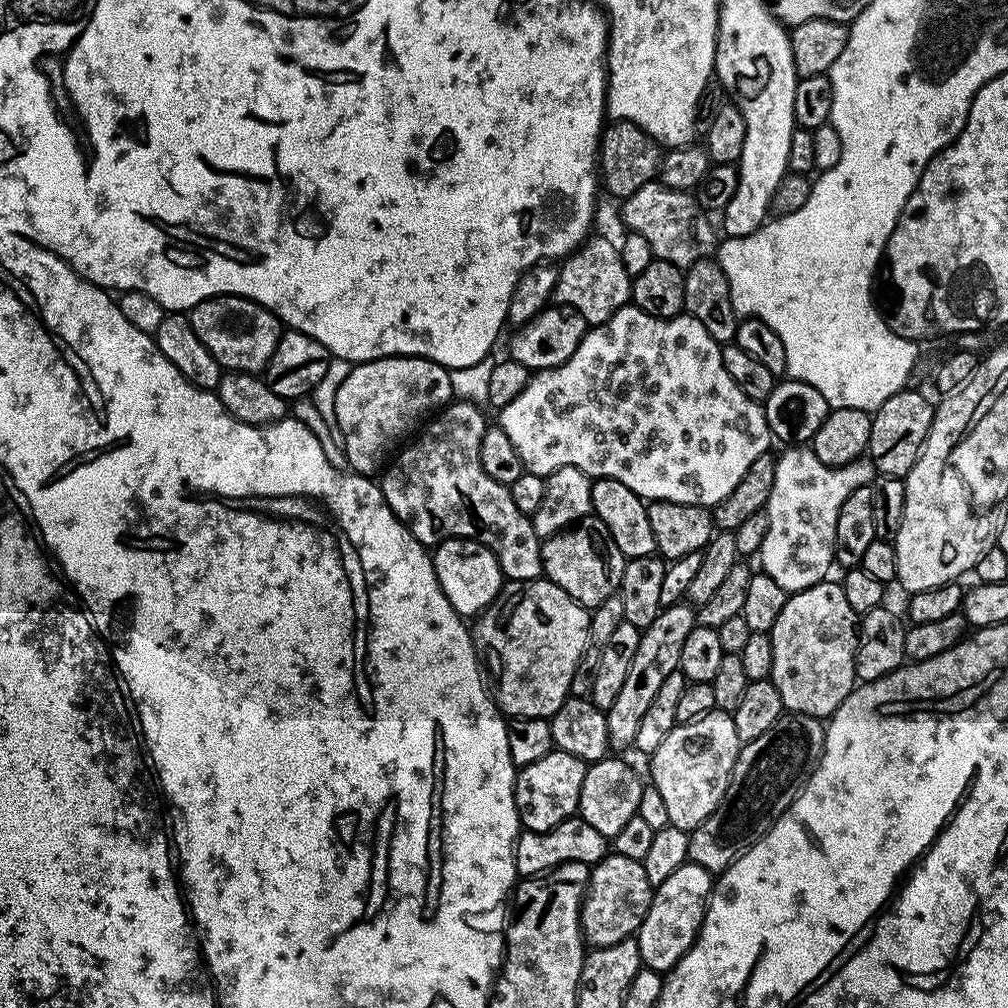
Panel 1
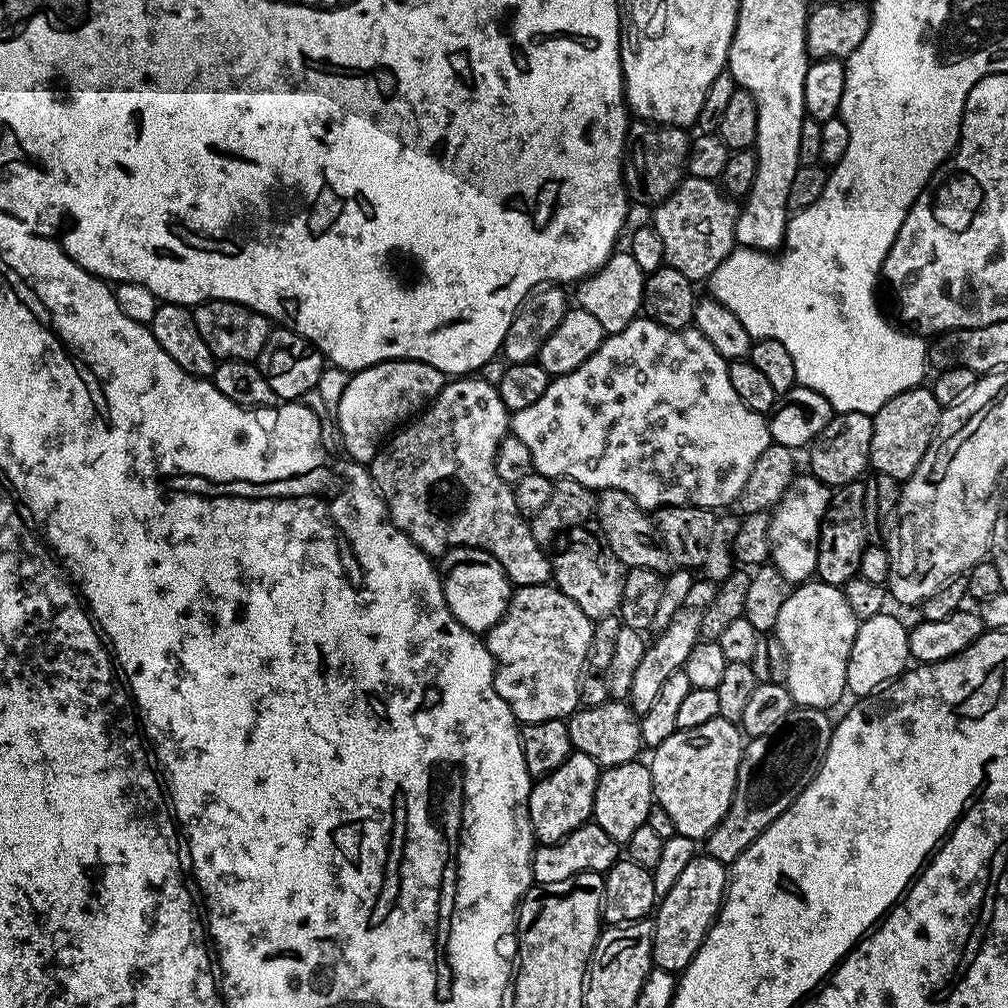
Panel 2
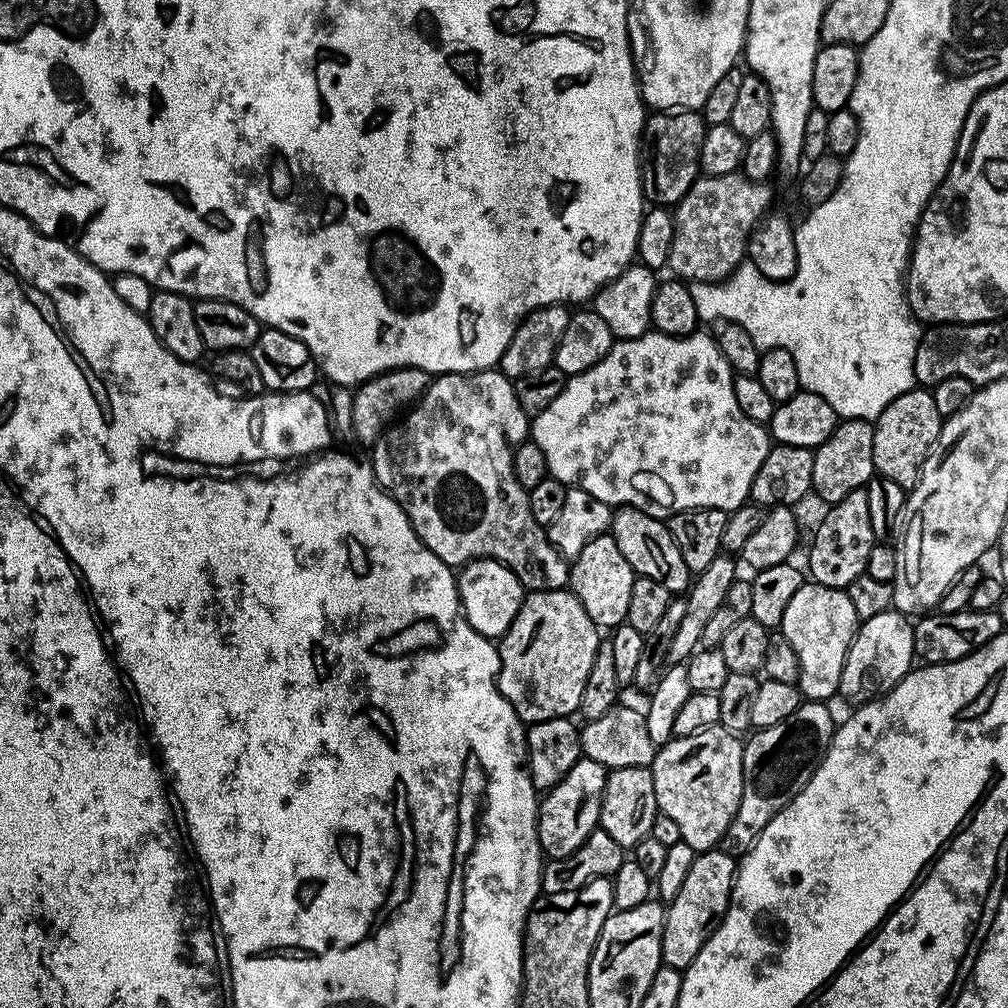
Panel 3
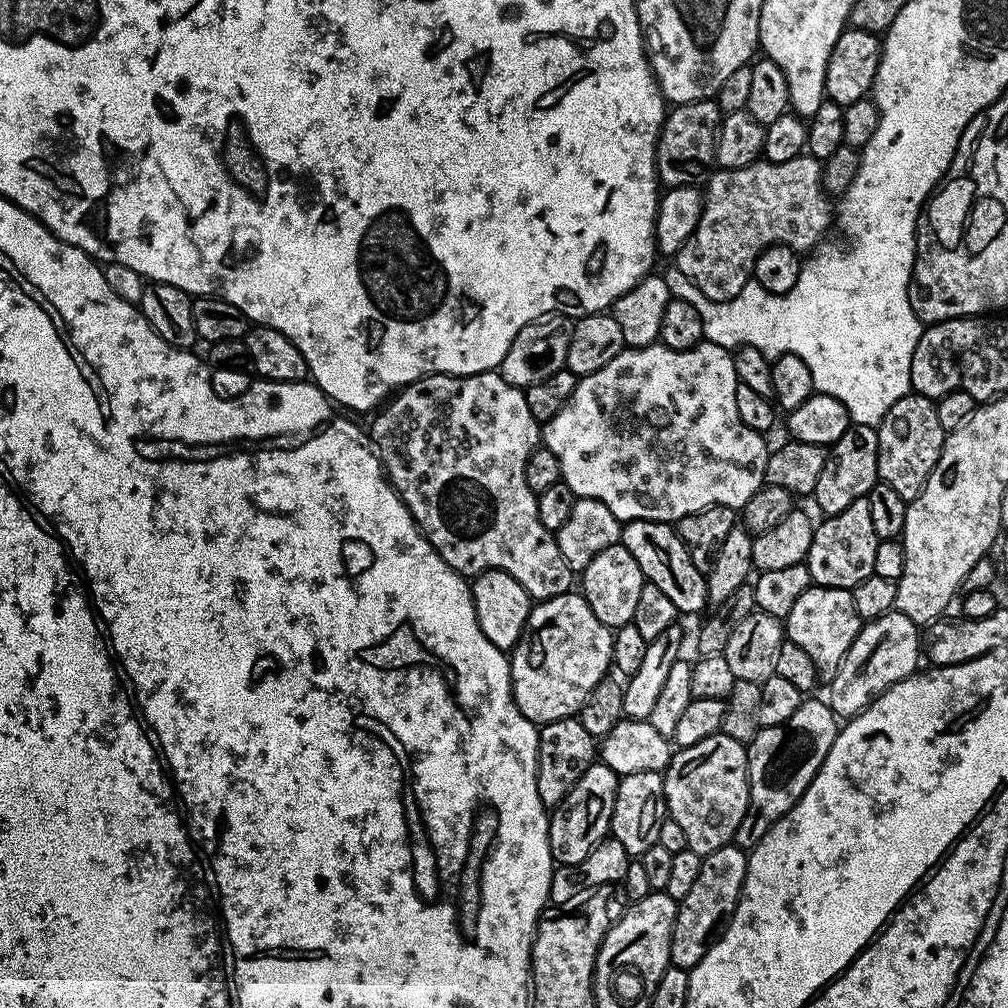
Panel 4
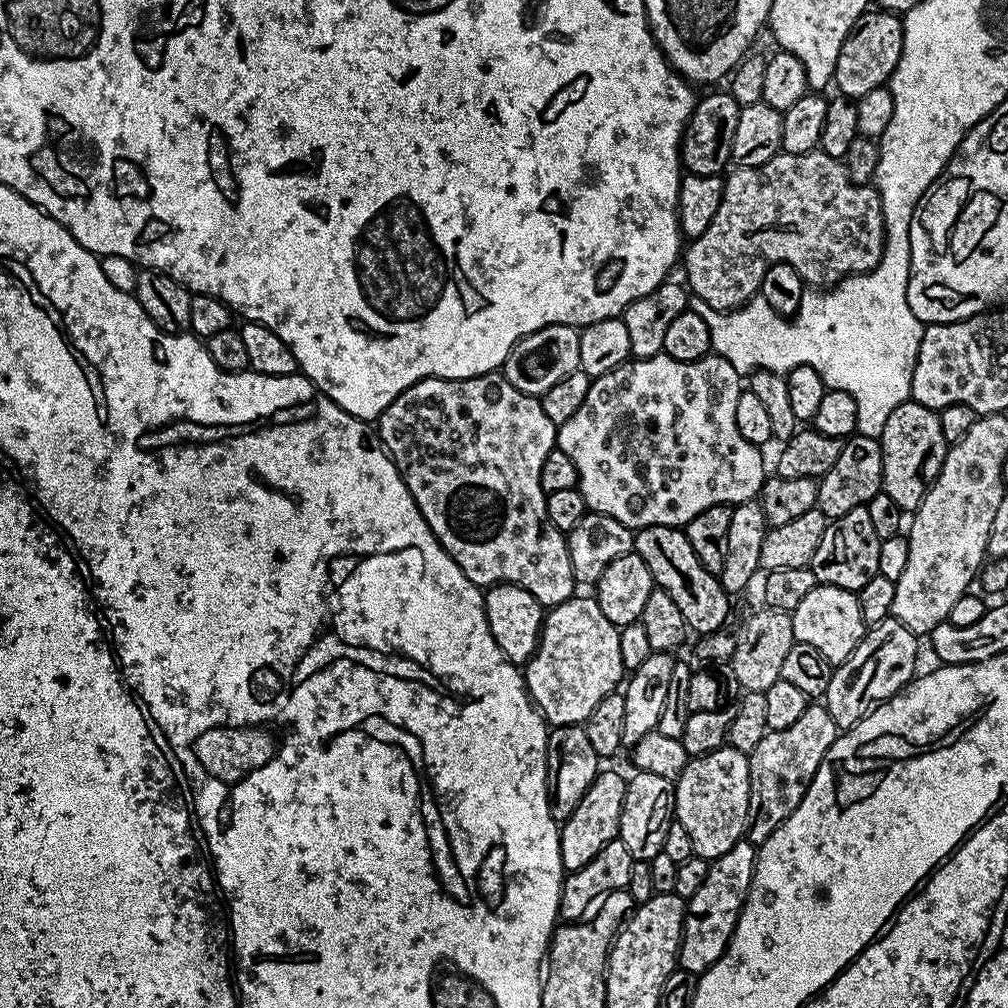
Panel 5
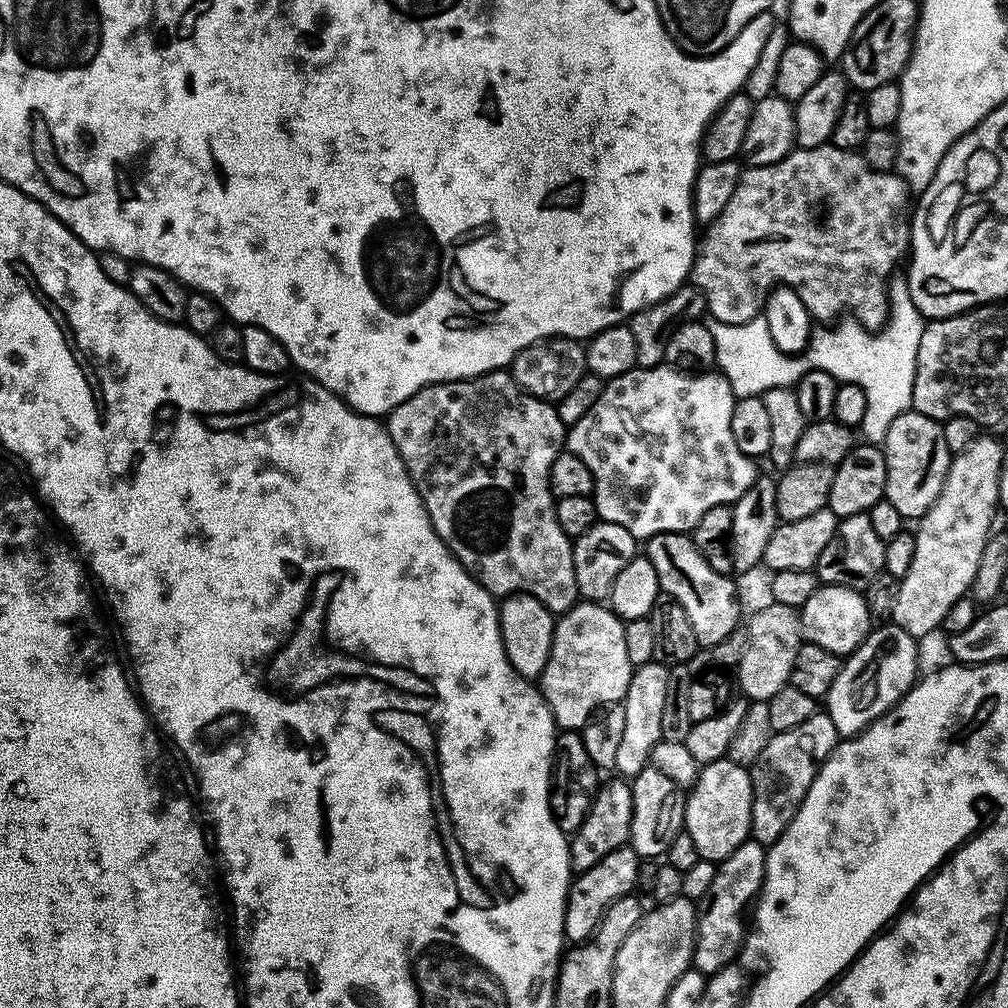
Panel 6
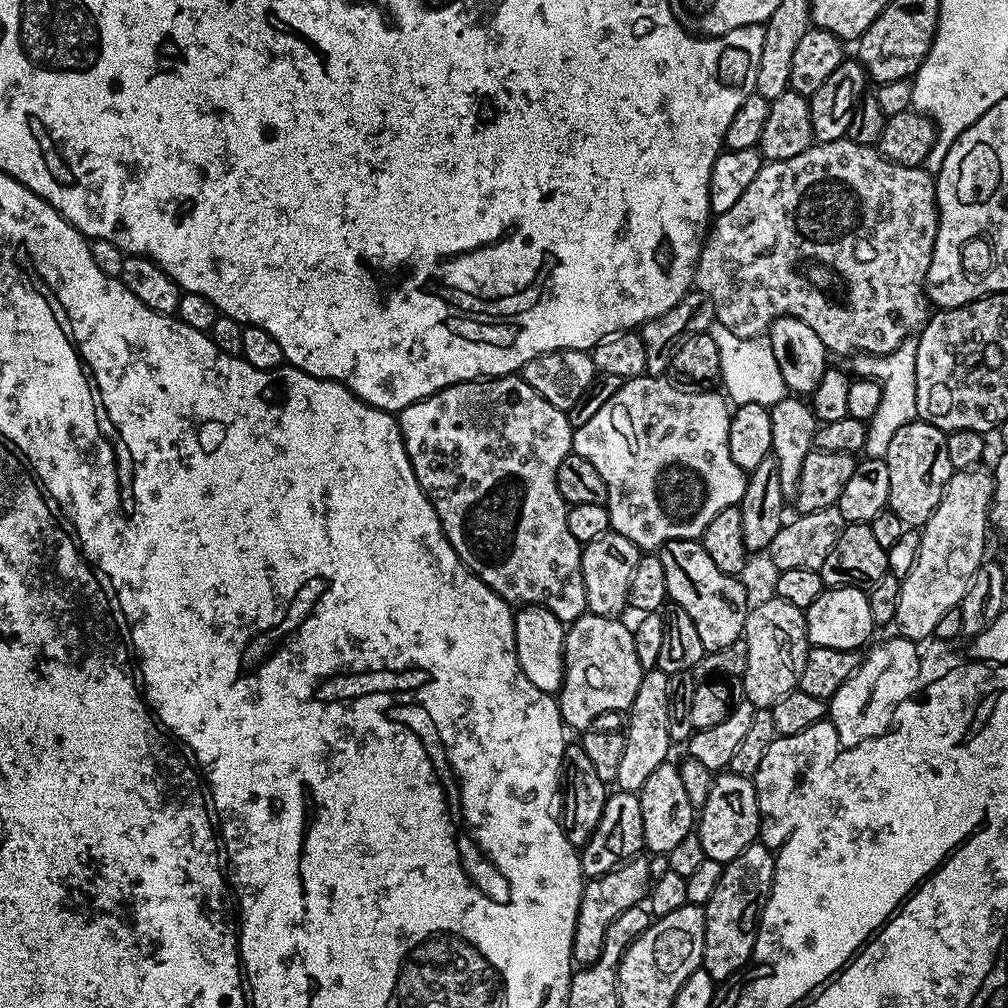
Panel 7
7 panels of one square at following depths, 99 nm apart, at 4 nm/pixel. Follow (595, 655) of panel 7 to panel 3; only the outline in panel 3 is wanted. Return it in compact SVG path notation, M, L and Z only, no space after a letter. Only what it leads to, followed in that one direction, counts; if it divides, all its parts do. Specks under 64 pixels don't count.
M555 588L549 592L529 591L524 597L522 606L510 622L510 626L499 637L500 672L496 676L496 685L500 693L514 706L525 725L531 726L559 716L571 717L582 702L582 689L586 687L586 678L590 666L594 666L594 654L602 639L601 629L582 610L582 602L570 590Z

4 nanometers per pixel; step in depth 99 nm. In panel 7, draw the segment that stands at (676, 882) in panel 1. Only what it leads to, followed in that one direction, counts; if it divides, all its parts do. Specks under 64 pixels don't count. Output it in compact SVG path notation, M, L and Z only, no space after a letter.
M759 842L746 846L738 858L724 865L722 878L714 886L704 910L704 963L703 968L710 978L717 982L727 982L743 972L752 958L756 931L760 925L760 915L768 901L774 882L776 858L773 849Z

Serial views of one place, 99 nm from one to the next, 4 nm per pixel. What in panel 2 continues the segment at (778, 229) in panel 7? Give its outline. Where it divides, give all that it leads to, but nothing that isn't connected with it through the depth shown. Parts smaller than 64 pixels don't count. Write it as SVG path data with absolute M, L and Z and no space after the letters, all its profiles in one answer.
M685 175L680 185L663 202L655 205L653 212L656 213L650 220L651 228L662 238L665 265L686 274L686 278L693 282L707 281L708 276L714 274L714 270L718 270L718 266L722 266L722 262L732 253L733 248L737 247L734 234L737 211L737 201L726 195L717 181Z

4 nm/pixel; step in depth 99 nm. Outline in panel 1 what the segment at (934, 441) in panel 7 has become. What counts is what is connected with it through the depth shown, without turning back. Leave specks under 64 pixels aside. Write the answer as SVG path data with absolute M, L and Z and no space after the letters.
M905 390L886 398L886 402L882 402L882 406L871 413L872 425L867 455L879 475L901 478L907 476L916 465L930 434L933 411L933 401L928 401L920 392Z

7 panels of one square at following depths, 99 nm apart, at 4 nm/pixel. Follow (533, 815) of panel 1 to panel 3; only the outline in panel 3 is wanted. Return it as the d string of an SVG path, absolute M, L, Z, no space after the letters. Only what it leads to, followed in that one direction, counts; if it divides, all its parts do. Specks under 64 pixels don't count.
M582 758L570 766L570 774L558 782L558 786L548 789L539 797L536 810L536 829L540 851L548 860L566 858L590 838L595 828L600 827L602 814L602 794L606 790L609 769L598 762Z

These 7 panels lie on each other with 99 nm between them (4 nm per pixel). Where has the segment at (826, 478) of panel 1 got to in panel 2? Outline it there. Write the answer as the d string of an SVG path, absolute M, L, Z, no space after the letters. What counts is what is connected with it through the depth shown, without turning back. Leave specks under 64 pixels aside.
M797 475L790 491L780 499L770 516L770 535L772 537L771 563L794 586L799 586L816 576L820 533L834 503L834 492L823 484L817 476Z

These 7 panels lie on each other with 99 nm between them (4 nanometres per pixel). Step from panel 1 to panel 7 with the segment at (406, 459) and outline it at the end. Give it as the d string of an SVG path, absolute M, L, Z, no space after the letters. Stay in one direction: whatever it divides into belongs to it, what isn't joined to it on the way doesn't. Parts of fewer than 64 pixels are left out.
M523 375L493 376L478 380L463 380L457 384L446 386L438 390L432 396L426 396L423 400L406 406L398 414L400 421L400 433L406 446L406 454L412 463L414 474L422 486L428 500L434 506L434 510L440 519L440 525L444 531L444 537L454 546L458 558L474 573L479 580L486 582L490 590L498 593L503 600L513 606L527 606L537 604L540 608L550 610L554 618L558 618L566 626L573 624L579 616L586 611L586 590L582 586L582 558L580 550L582 545L576 541L574 534L570 534L570 526L566 526L566 514L569 505L565 504L562 494L558 494L558 466L562 458L566 458L572 451L572 433L574 429L568 421L568 414L558 410L558 406L550 406L538 390L534 390L525 382Z

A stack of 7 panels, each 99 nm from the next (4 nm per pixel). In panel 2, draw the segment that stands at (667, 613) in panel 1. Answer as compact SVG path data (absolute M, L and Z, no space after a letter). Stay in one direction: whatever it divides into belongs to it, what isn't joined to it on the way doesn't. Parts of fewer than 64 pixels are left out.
M703 578L693 579L686 602L682 602L680 609L674 613L670 626L666 626L666 630L657 632L651 637L646 654L642 654L642 662L634 673L634 682L630 685L627 703L633 712L643 714L646 710L650 710L654 698L658 698L658 690L662 690L662 682L666 682L670 674L683 669L690 650L694 650L694 646L700 640L702 614L706 606L710 606L715 593L716 584L713 581Z

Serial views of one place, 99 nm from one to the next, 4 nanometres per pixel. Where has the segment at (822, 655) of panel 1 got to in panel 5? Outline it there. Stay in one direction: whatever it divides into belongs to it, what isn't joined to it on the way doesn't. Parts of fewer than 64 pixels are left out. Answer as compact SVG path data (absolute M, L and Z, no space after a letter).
M817 584L790 615L796 643L814 646L814 650L819 650L833 666L850 658L866 631L859 595L829 584Z

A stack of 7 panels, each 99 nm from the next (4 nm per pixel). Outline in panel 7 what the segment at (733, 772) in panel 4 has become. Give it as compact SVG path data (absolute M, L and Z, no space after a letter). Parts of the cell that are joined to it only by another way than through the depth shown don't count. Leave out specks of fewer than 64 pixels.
M727 770L719 773L713 779L706 802L698 809L694 831L698 842L702 842L704 859L723 865L738 858L746 846L757 843L760 835L760 811L751 779Z

